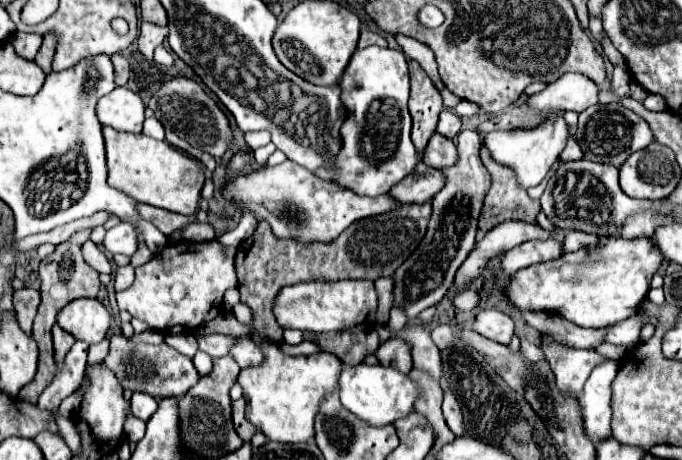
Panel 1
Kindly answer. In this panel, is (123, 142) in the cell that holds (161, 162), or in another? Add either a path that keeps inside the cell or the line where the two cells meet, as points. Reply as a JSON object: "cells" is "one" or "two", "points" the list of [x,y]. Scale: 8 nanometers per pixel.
{"cells":"one","points":[[142,158]]}

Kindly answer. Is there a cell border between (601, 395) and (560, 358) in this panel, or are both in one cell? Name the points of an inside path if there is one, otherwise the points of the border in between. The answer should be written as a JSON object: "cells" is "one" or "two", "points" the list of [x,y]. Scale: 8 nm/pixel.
{"cells":"two","points":[[577,399],[582,394],[584,385],[586,384],[586,381],[588,380],[590,373],[594,370],[594,367],[597,364],[603,363],[604,359]]}

